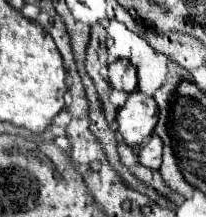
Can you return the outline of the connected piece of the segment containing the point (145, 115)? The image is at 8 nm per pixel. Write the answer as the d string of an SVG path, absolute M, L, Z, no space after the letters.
M133 91L125 105L117 111L117 131L123 139L123 143L131 147L143 145L157 123L157 103L153 97L143 95L139 91Z

